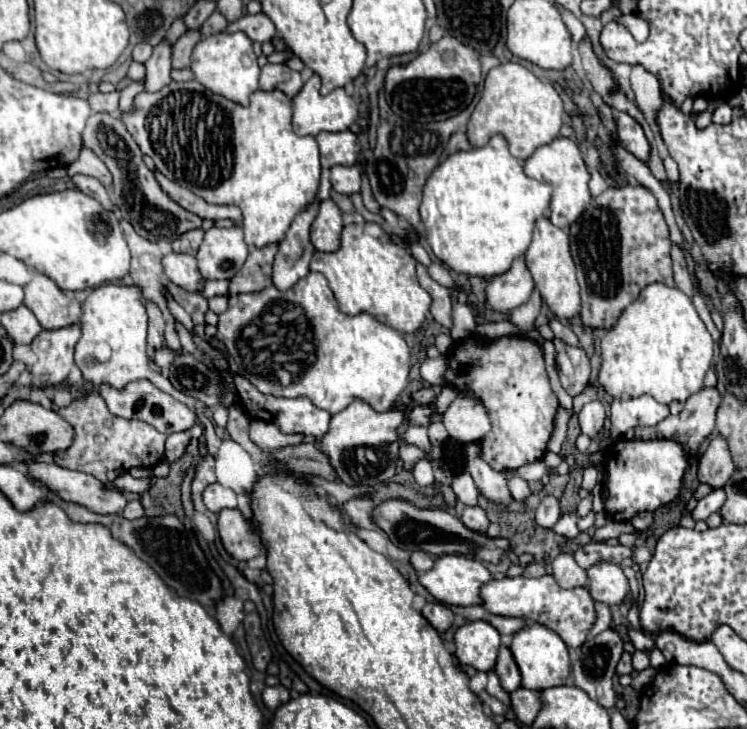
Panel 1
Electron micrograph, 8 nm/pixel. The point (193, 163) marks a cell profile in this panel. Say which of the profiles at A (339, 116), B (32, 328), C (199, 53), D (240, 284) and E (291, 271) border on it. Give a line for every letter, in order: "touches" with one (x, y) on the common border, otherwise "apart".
A: touches (292, 124)
B: apart
C: touches (224, 96)
D: touches (263, 246)
E: touches (293, 221)

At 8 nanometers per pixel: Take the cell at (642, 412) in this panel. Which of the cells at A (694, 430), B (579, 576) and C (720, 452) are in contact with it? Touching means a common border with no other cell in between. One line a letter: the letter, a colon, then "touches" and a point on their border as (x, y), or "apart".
A: touches (646, 426)
B: apart
C: apart

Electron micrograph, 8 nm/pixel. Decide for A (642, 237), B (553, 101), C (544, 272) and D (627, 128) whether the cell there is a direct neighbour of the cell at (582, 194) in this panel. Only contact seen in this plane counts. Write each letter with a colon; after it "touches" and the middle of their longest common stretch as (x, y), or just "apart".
A: touches (579, 215)
B: touches (540, 146)
C: touches (555, 225)
D: apart

